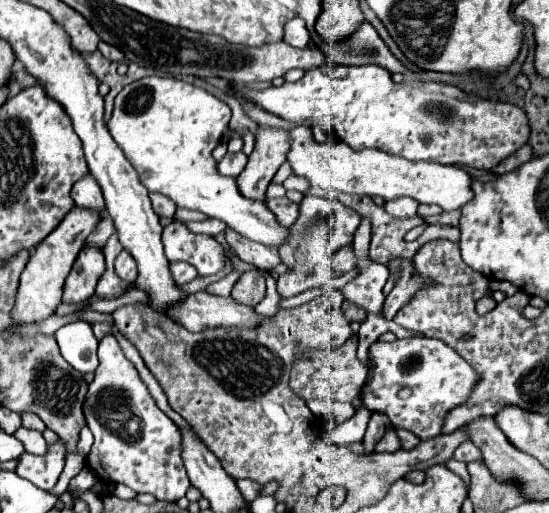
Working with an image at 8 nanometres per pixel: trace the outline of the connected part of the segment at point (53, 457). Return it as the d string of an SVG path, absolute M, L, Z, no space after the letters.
M62 441L56 445L48 447L48 455L38 457L30 453L22 453L18 457L16 473L22 479L28 479L42 491L52 491L62 469L64 469L64 457L66 457L66 447Z

